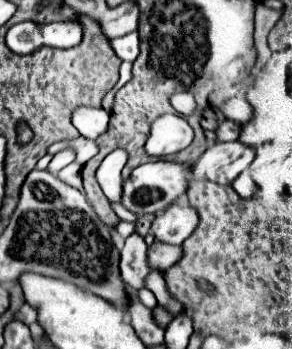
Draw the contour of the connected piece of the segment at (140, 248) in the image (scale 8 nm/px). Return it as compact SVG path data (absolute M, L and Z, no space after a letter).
M132 232L126 238L126 244L120 252L120 272L122 272L122 280L132 286L132 288L142 288L144 286L144 278L150 272L148 266L148 258L146 258L146 242L138 232Z

